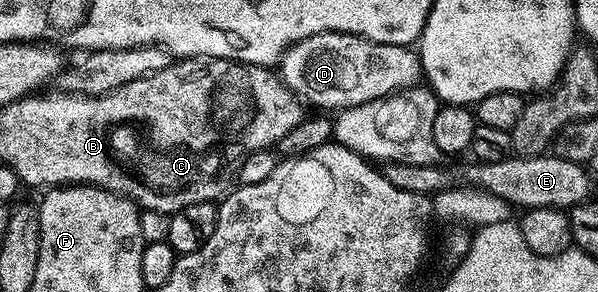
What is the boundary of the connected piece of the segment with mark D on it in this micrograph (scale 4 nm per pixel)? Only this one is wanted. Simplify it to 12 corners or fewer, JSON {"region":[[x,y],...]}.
{"region":[[349,32],[290,46],[279,75],[317,110],[420,85],[412,47]]}

